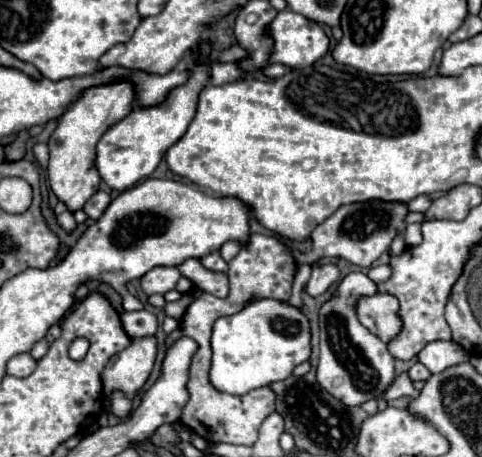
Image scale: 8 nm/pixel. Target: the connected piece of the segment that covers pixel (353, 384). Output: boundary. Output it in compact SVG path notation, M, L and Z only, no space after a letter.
M349 273L339 281L333 297L319 309L321 357L317 381L325 391L349 407L361 405L367 399L379 399L395 379L395 359L385 349L385 343L357 321L357 301L361 301L361 297L371 297L373 293L377 293L375 281L365 273Z

